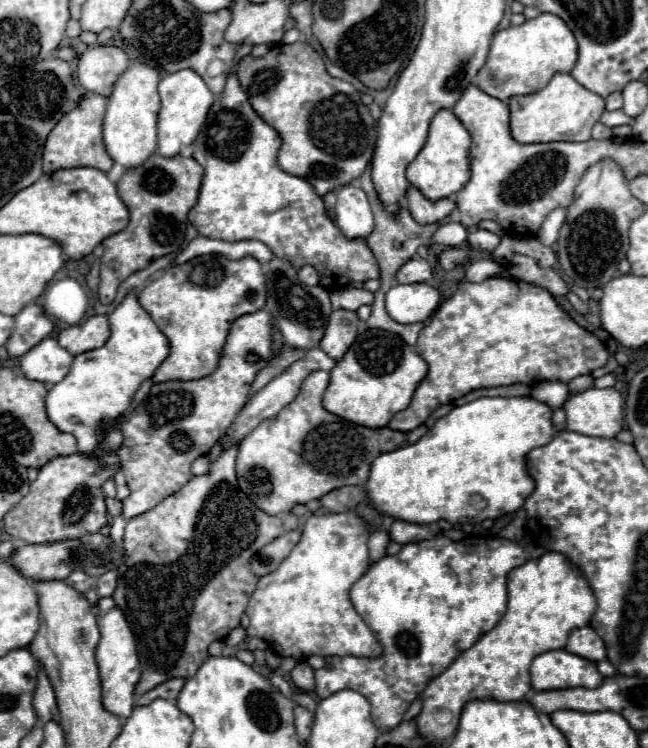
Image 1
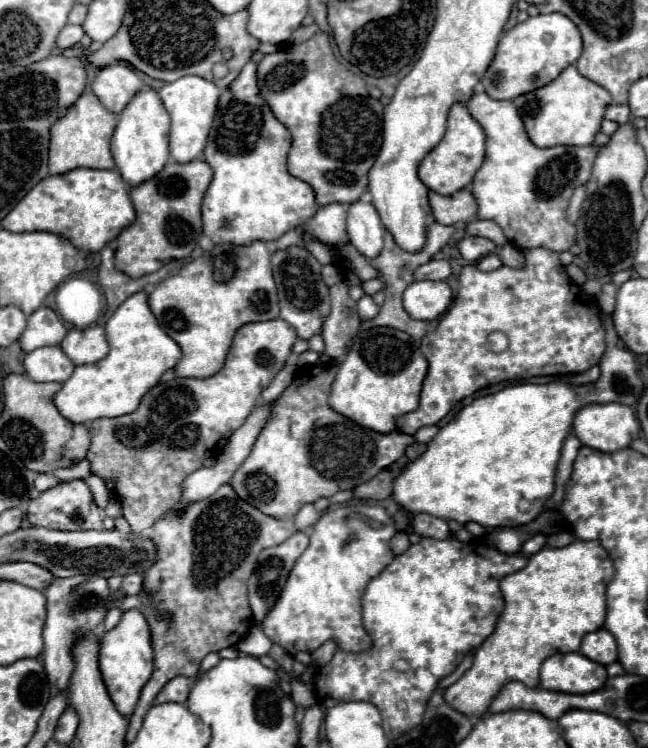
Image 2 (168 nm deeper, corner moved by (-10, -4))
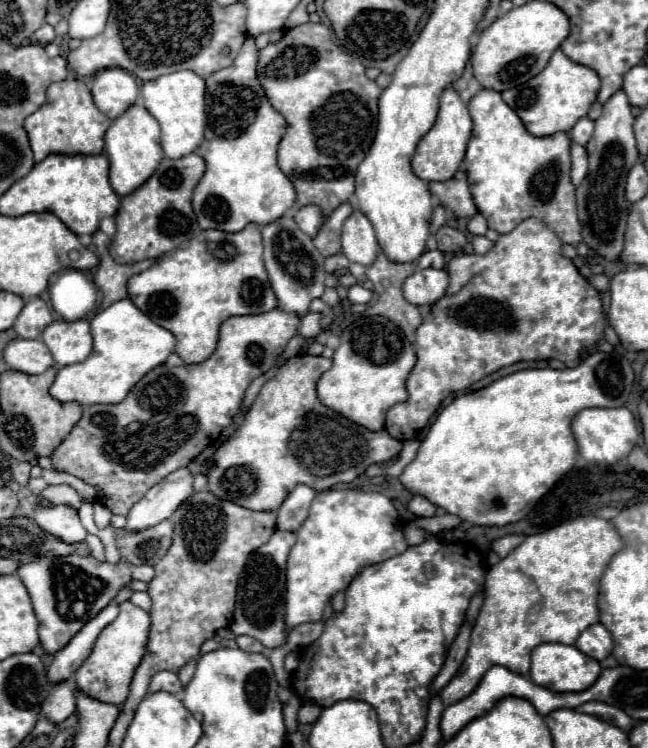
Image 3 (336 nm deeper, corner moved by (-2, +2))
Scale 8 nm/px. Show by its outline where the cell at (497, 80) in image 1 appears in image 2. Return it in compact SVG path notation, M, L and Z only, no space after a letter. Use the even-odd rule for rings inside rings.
M539 14L527 18L525 22L517 24L515 28L507 30L499 40L497 54L481 78L485 92L495 100L513 100L521 94L533 92L543 84L549 84L559 76L559 72L577 62L583 52L581 34L575 24L559 14Z

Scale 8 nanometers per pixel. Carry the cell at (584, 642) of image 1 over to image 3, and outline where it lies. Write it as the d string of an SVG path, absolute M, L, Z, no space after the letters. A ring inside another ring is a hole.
M593 624L581 632L575 646L587 656L591 656L595 660L603 660L613 650L613 638L603 624Z

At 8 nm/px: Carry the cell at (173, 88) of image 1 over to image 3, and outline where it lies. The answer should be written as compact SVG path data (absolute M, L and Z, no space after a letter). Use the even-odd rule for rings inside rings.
M191 70L171 72L149 80L141 88L143 106L161 126L161 146L167 158L183 158L199 148L205 132L205 80Z

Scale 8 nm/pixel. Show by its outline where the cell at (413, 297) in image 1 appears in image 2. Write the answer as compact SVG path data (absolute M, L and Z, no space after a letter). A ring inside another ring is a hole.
M413 282L403 292L403 308L415 320L437 320L451 304L453 294L447 282Z

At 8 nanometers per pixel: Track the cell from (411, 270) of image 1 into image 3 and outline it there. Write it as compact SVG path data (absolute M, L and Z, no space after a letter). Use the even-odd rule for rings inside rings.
M427 250L417 262L417 268L443 268L443 266L445 266L445 258L441 250Z

